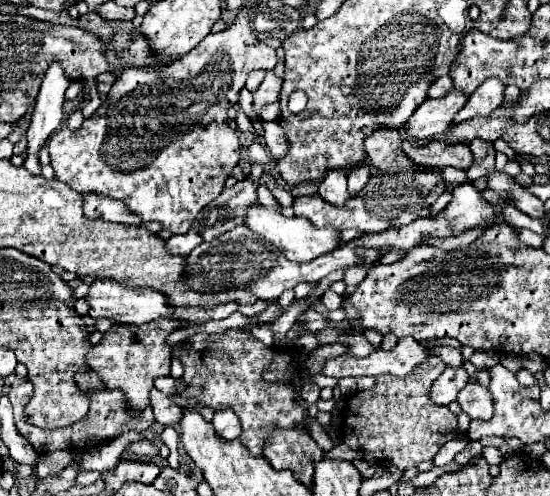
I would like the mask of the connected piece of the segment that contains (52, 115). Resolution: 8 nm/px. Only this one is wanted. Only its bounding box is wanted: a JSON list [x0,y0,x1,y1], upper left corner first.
[23,63,69,175]

